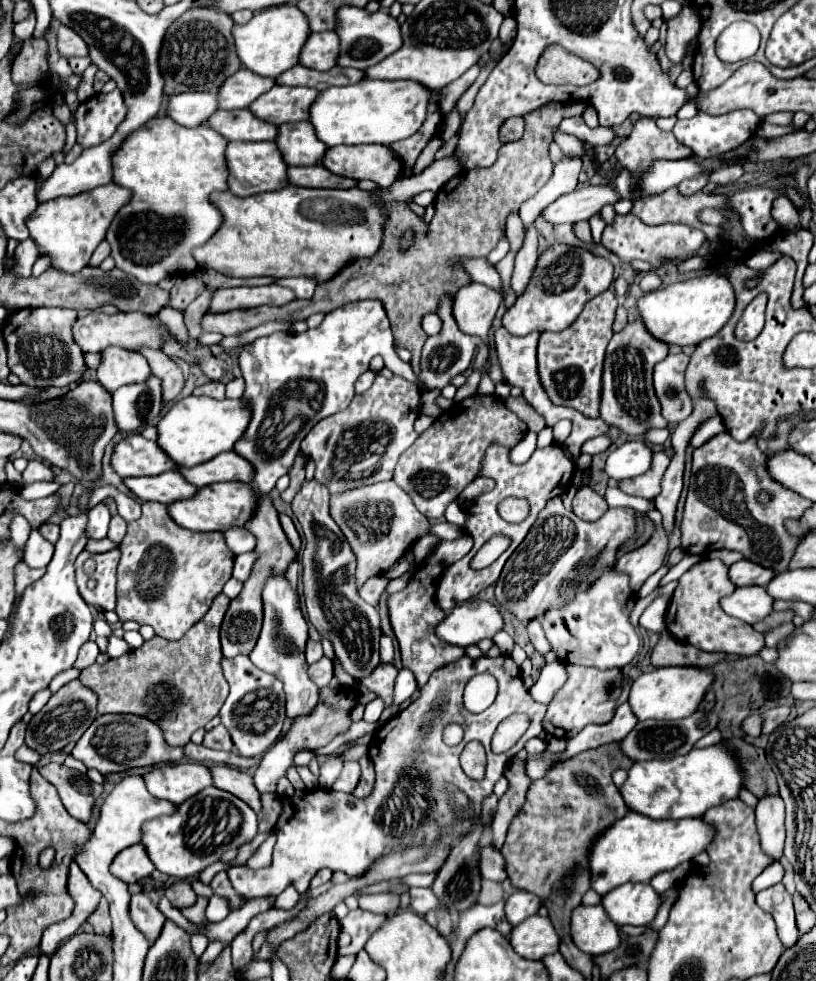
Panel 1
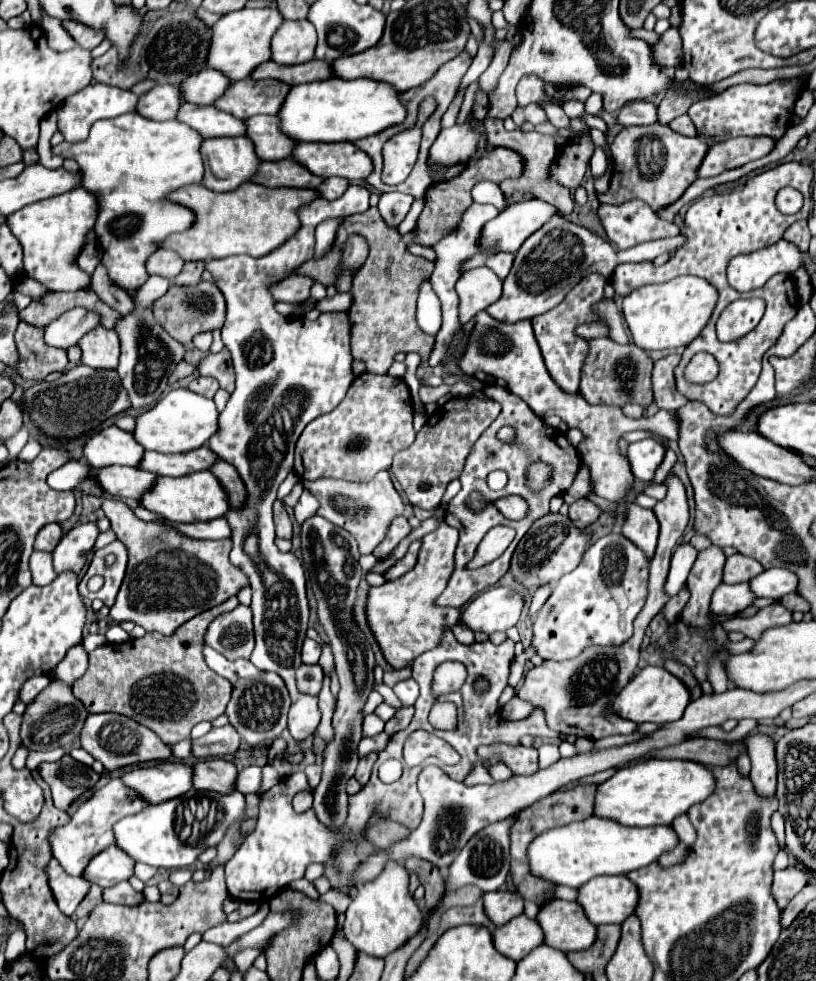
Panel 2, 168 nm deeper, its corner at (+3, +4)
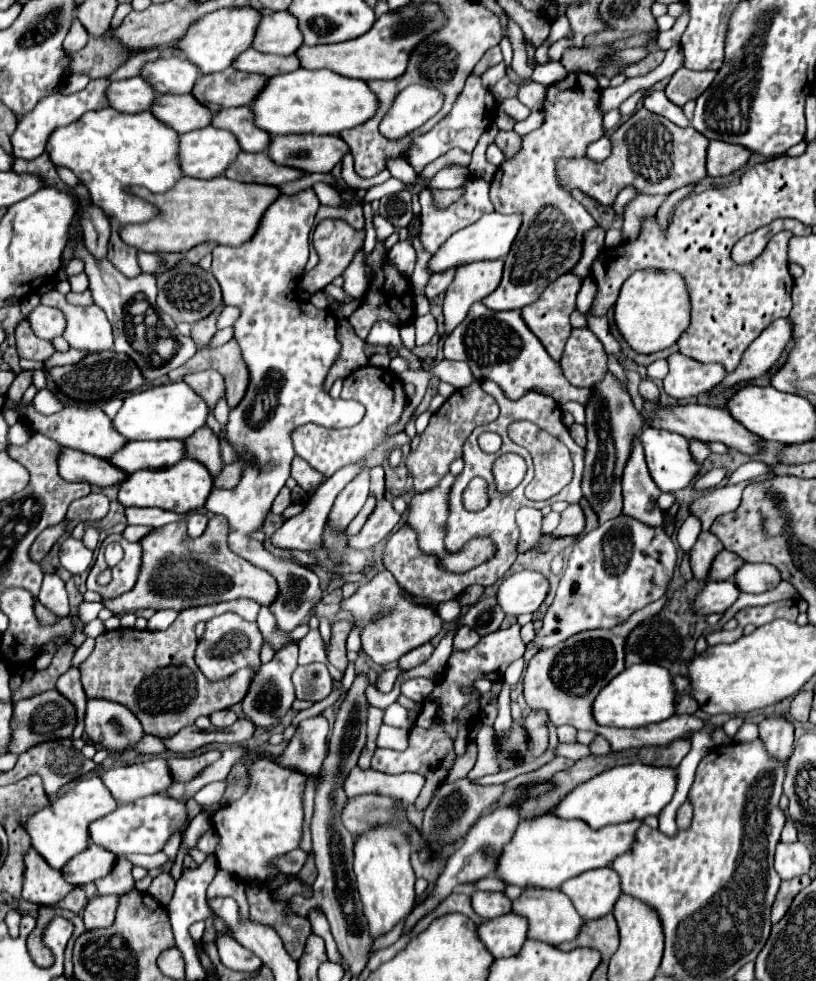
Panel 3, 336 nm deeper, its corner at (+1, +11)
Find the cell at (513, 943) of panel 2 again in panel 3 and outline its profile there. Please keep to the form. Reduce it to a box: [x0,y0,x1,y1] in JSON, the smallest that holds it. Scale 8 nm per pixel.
[477,912,527,958]

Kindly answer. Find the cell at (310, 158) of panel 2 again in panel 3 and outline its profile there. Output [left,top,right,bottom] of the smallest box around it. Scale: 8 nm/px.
[269,136,349,172]

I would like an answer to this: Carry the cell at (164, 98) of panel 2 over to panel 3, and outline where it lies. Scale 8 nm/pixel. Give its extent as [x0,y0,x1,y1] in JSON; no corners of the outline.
[107,76,157,114]

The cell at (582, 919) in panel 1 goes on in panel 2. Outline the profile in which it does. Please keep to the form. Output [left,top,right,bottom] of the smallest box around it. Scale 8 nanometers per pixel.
[537,901,597,953]

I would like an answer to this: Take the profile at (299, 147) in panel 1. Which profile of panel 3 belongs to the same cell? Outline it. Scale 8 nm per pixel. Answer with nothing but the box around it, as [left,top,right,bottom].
[213,108,271,152]

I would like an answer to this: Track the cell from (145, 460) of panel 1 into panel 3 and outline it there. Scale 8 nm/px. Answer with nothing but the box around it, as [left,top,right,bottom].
[25,406,127,458]

